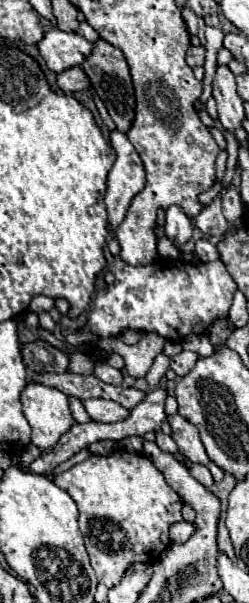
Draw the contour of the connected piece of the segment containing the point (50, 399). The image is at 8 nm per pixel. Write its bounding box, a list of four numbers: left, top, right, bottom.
[20,384,74,452]

